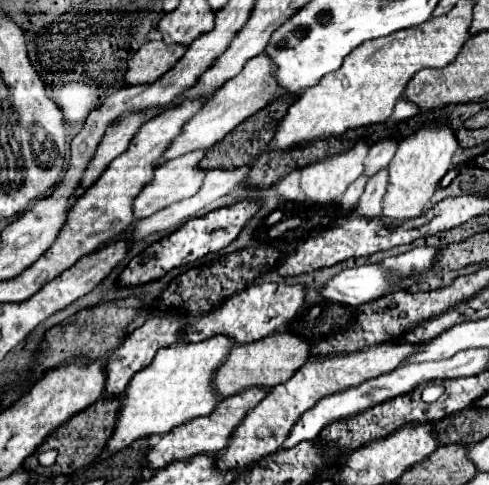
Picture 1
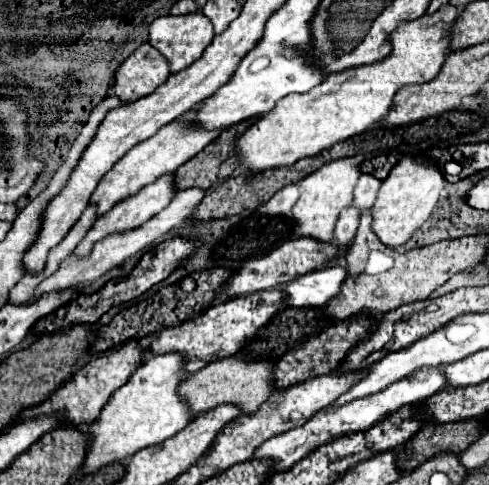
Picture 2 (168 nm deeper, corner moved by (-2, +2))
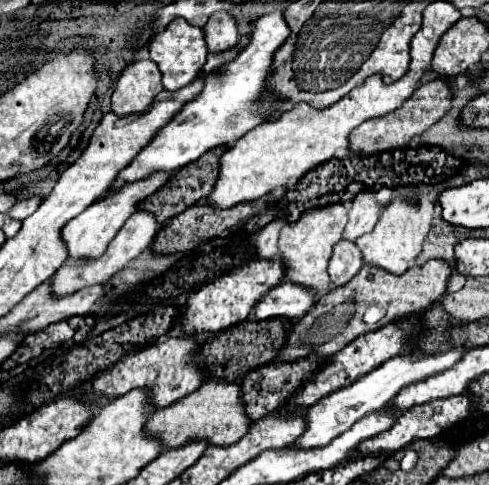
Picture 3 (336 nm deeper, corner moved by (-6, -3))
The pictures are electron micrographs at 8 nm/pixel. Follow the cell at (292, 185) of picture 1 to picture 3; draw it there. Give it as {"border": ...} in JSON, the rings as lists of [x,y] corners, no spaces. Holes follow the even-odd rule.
{"border":[[[276,218],[276,220],[270,222],[264,230],[258,232],[254,246],[256,246],[256,254],[258,254],[260,260],[280,258],[280,256],[278,256],[278,232],[282,230],[284,224],[286,224],[286,220]]]}

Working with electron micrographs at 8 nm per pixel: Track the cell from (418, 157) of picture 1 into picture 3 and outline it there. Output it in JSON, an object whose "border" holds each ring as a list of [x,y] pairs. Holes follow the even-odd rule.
{"border":[[[422,188],[394,190],[392,202],[384,206],[374,230],[356,240],[356,246],[360,248],[364,262],[396,276],[404,274],[410,268],[412,260],[422,252],[422,242],[430,230],[432,216],[434,216],[434,202],[428,200],[428,194]]]}

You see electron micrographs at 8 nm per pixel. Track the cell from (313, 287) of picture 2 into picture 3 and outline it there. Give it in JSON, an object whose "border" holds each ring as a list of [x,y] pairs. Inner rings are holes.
{"border":[[[282,282],[266,292],[266,298],[260,298],[254,306],[254,316],[258,320],[268,318],[302,318],[316,302],[316,296],[302,286]]]}

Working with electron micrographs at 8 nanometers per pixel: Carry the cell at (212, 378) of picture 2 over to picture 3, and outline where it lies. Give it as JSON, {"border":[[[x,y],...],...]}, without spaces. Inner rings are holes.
{"border":[[[204,382],[202,388],[184,396],[168,408],[156,410],[146,420],[146,434],[162,438],[164,448],[182,448],[188,442],[206,440],[210,446],[230,446],[238,442],[250,428],[250,420],[244,414],[240,386],[226,382]]]}

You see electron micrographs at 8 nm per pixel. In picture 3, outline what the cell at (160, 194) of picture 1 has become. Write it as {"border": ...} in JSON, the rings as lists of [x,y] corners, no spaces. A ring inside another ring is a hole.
{"border":[[[142,210],[134,212],[126,220],[126,224],[120,228],[120,232],[114,236],[114,240],[110,242],[110,246],[108,246],[108,250],[104,252],[102,258],[88,260],[88,262],[78,262],[78,260],[68,262],[66,260],[50,282],[50,294],[60,298],[60,296],[70,296],[70,294],[82,290],[84,286],[104,286],[116,272],[120,272],[130,260],[134,260],[142,250],[146,250],[152,244],[156,232],[158,232],[158,222],[152,214],[146,214]]]}

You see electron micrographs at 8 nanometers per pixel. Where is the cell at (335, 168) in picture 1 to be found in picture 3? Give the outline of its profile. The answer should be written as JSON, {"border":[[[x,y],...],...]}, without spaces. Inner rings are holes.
{"border":[[[332,204],[324,208],[306,210],[298,222],[286,224],[280,230],[280,260],[284,264],[284,280],[306,286],[316,296],[322,296],[332,290],[332,282],[328,276],[328,260],[332,258],[334,246],[342,238],[344,226],[346,226],[346,214],[348,208],[344,204]]]}

